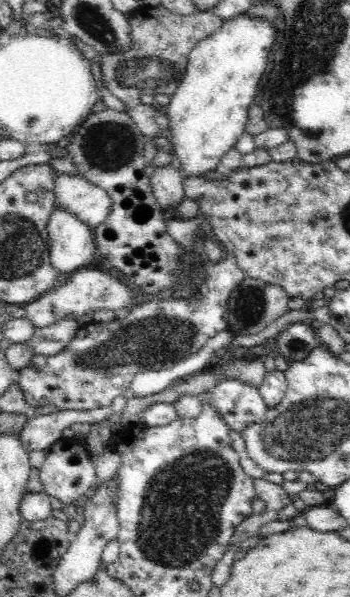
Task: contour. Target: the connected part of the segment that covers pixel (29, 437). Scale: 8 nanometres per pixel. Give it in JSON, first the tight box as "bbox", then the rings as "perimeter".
{"bbox":[20,396,128,450],"perimeter":[[[118,396],[107,406],[99,406],[93,410],[61,409],[41,416],[30,415],[30,419],[20,431],[21,442],[30,450],[43,448],[48,450],[54,442],[61,439],[61,432],[73,424],[95,424],[109,419],[110,416],[120,414],[125,408],[128,396]]]}

